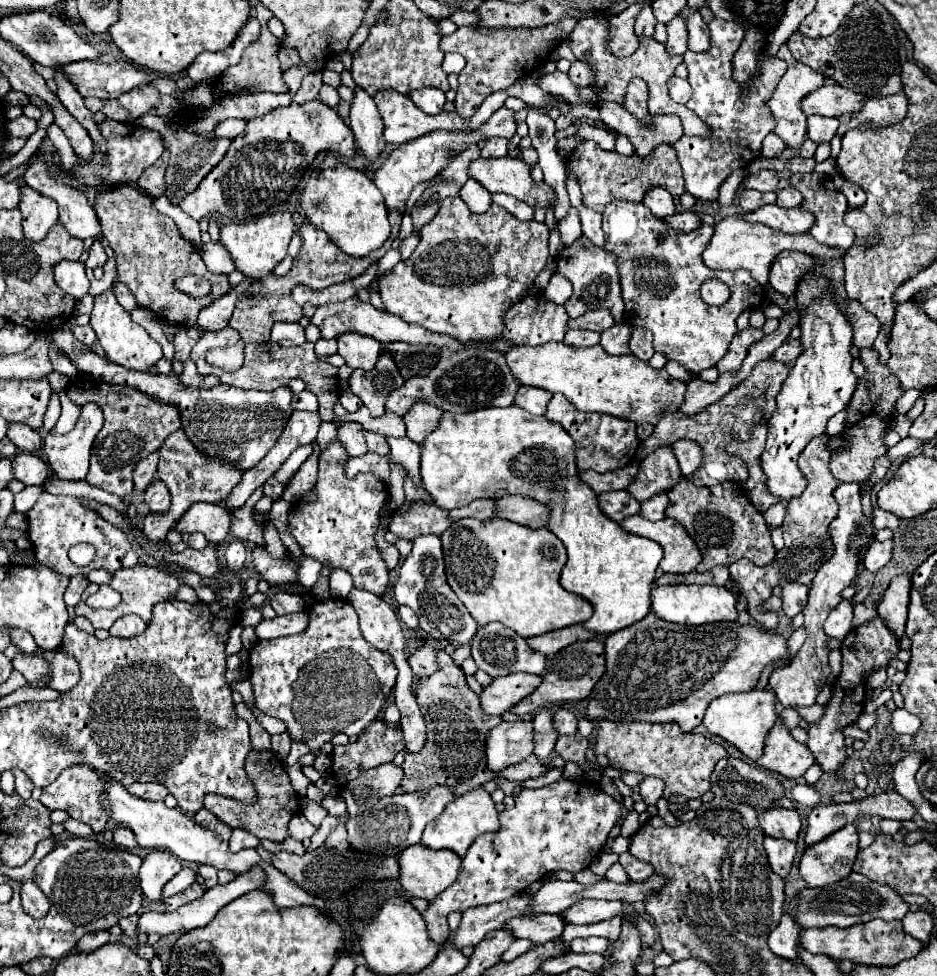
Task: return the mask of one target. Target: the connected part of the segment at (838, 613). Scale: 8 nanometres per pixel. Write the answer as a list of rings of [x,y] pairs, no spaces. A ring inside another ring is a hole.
[[[842,600],[826,618],[824,622],[824,632],[830,638],[844,640],[848,632],[852,630],[852,604],[848,600]]]

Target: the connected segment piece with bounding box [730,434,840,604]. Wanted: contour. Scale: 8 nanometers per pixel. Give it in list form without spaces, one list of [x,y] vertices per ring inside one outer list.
[[[822,434],[818,438],[814,438],[804,452],[800,454],[800,470],[806,474],[808,478],[808,486],[804,490],[802,496],[790,500],[788,508],[786,508],[786,520],[784,520],[784,542],[786,546],[776,552],[776,560],[764,568],[758,568],[746,560],[740,560],[736,564],[730,566],[730,574],[732,580],[738,582],[740,592],[744,598],[750,598],[750,592],[760,594],[760,598],[756,598],[756,602],[762,604],[762,590],[764,596],[770,596],[770,590],[774,586],[778,586],[778,582],[782,580],[782,576],[786,576],[788,580],[796,580],[796,576],[800,576],[800,572],[808,572],[808,570],[818,570],[820,564],[824,564],[824,560],[828,556],[832,556],[832,544],[828,544],[828,524],[836,518],[836,500],[834,500],[834,490],[838,488],[838,480],[832,476],[828,462],[830,462],[830,436]]]

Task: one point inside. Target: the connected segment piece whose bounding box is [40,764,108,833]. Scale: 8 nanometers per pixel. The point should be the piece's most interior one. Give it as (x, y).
(77, 790)

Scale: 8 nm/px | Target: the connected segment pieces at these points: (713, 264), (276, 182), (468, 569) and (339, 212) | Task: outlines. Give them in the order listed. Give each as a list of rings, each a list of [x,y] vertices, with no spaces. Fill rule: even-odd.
[[[728,216],[714,226],[714,236],[712,236],[708,248],[704,250],[702,258],[704,258],[704,264],[708,268],[714,268],[714,270],[738,270],[738,268],[748,270],[752,274],[752,278],[766,288],[770,266],[776,260],[776,256],[784,250],[804,252],[804,254],[810,254],[810,256],[826,258],[826,260],[846,256],[846,252],[840,252],[840,248],[828,248],[826,244],[816,242],[812,238],[812,234],[786,234],[786,232],[768,228],[764,224],[744,222],[742,216]]]
[[[312,100],[312,102],[306,102],[302,106],[290,104],[286,108],[276,108],[276,110],[268,112],[266,116],[248,120],[246,130],[232,140],[224,160],[200,182],[200,186],[192,194],[188,194],[180,202],[180,208],[188,216],[192,216],[194,220],[202,220],[204,216],[208,216],[212,212],[218,212],[218,214],[230,218],[232,222],[252,220],[256,216],[266,214],[272,206],[286,202],[288,196],[296,190],[304,172],[312,166],[314,158],[320,152],[336,152],[336,154],[342,154],[346,158],[352,158],[356,152],[356,140],[352,136],[352,130],[338,116],[338,112],[320,100]]]
[[[464,518],[452,522],[450,528],[442,534],[442,548],[448,584],[454,588],[458,598],[464,602],[464,606],[480,626],[488,622],[500,622],[518,632],[522,638],[530,638],[572,624],[582,624],[592,616],[592,606],[584,598],[572,596],[572,592],[566,592],[560,586],[560,572],[566,562],[566,548],[548,528],[530,530],[504,518],[496,518],[492,522]]]
[[[344,164],[336,168],[314,170],[306,178],[306,188],[300,202],[304,216],[310,224],[324,230],[328,238],[348,256],[362,258],[378,250],[390,236],[388,208],[374,182],[360,170],[352,170]]]

